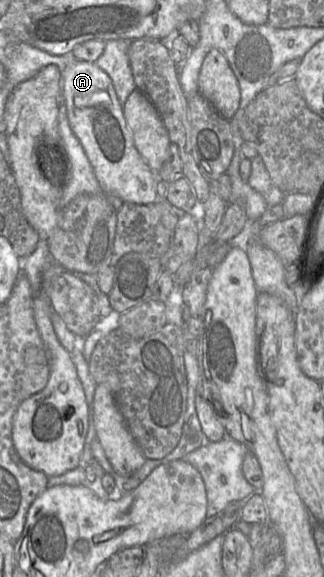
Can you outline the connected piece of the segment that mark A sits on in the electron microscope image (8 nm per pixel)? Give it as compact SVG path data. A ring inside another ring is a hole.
M77 59L71 61L61 72L61 93L65 98L70 128L80 141L102 191L123 202L143 205L155 203L158 200L158 174L150 169L134 145L132 133L123 114L123 105L118 100L110 77L95 62Z

